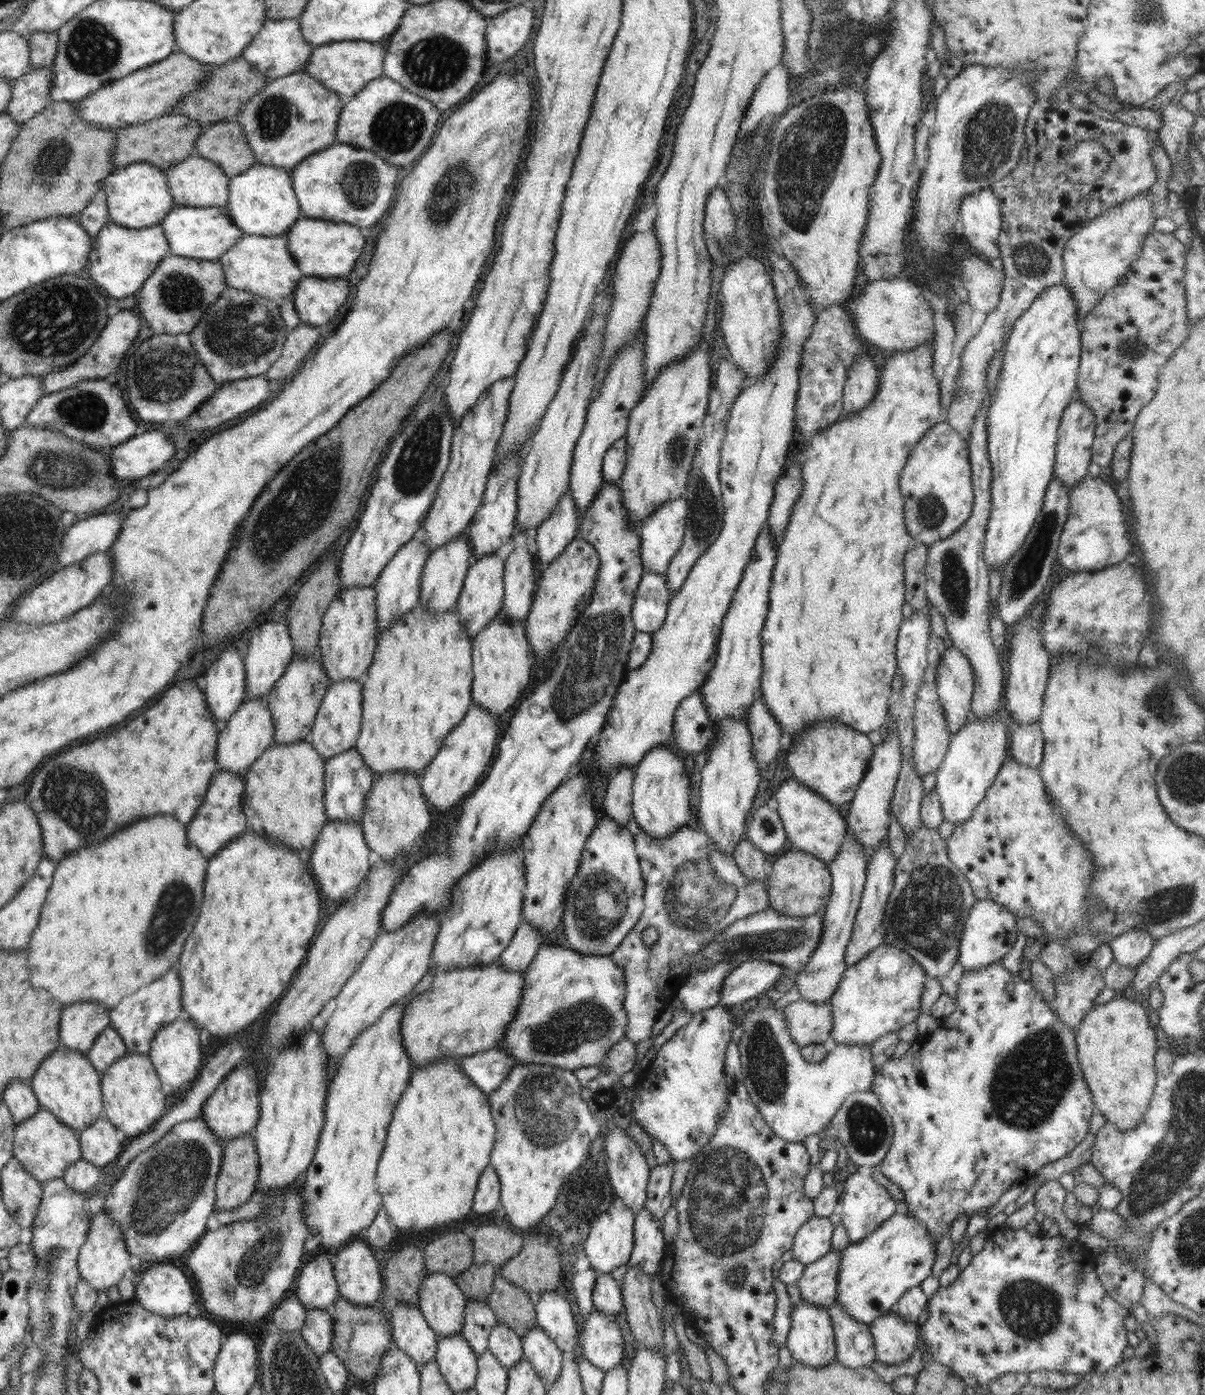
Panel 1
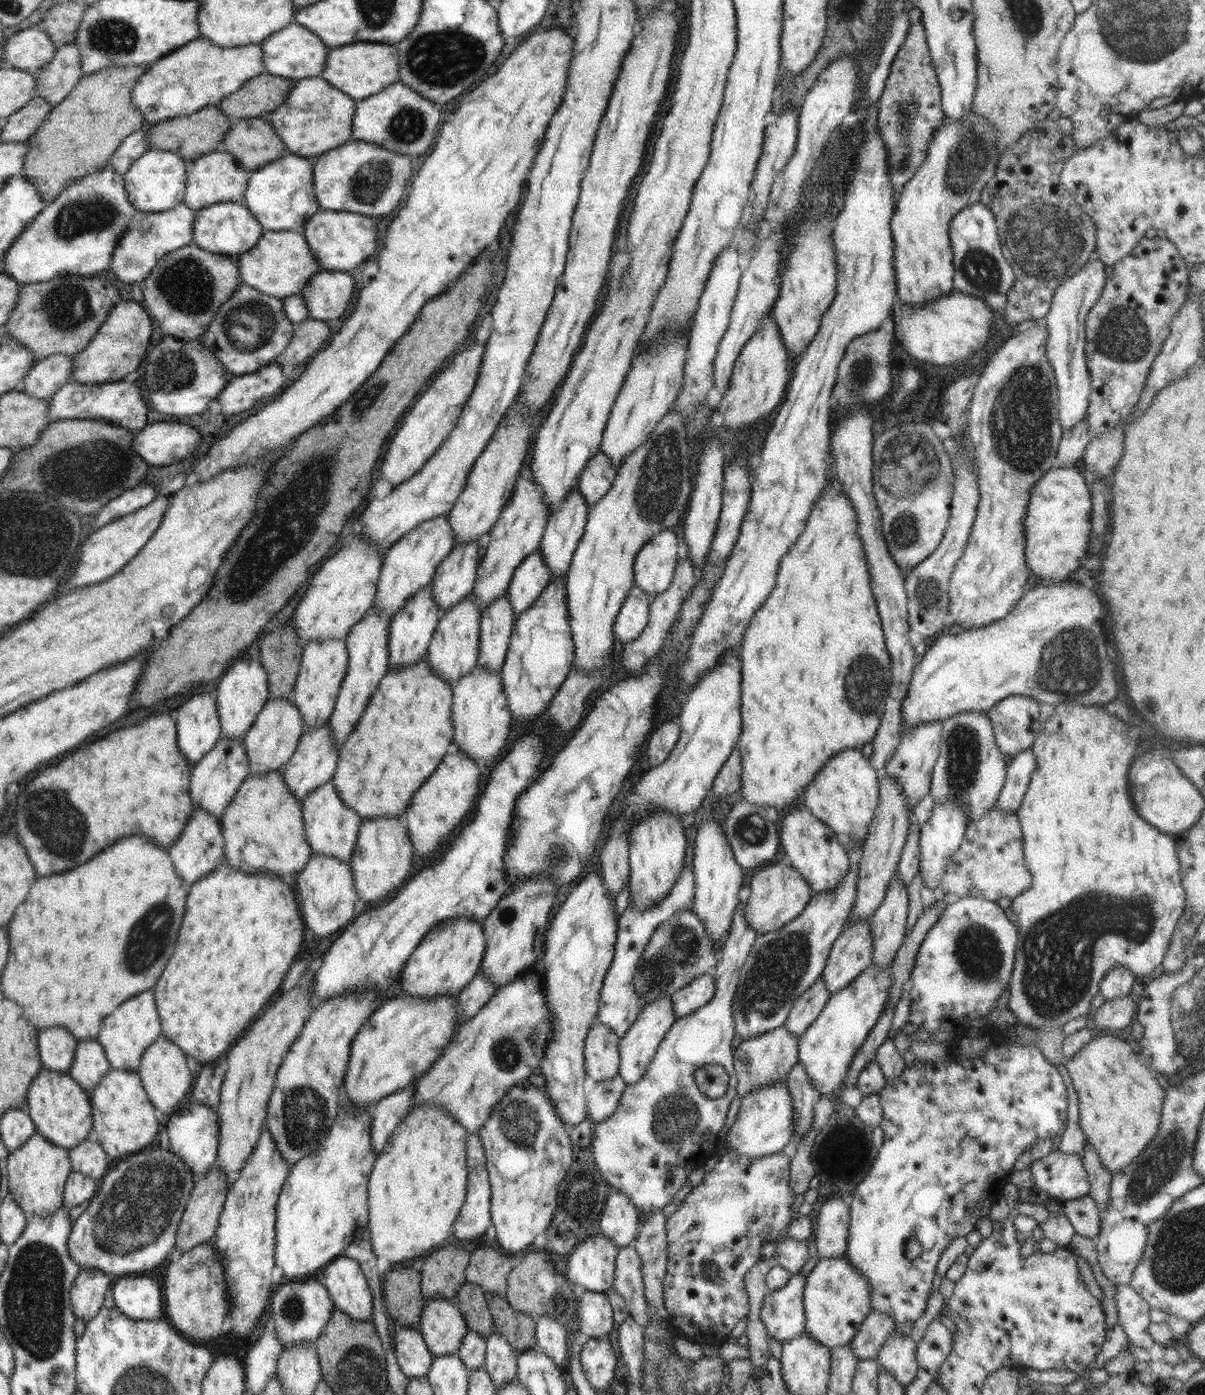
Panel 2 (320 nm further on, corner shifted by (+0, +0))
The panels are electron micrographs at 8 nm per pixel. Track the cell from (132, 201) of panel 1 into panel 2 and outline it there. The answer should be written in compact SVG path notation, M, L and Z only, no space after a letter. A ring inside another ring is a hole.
M149 149L137 158L126 174L123 174L129 201L138 211L162 212L183 202L186 192L186 169L189 162L178 153L162 149Z

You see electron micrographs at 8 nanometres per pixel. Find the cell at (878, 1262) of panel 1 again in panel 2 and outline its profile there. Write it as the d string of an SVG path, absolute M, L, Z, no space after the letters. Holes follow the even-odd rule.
M846 1252L838 1257L820 1259L806 1278L804 1334L812 1336L830 1350L848 1344L860 1332L862 1322L872 1314L871 1300L872 1289L868 1279L864 1279L856 1267L852 1267Z

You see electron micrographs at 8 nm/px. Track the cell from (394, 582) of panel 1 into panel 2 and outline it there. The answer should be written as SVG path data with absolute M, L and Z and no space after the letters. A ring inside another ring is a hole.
M373 606L366 611L364 618L350 629L344 640L349 654L346 676L342 680L342 687L339 690L333 713L327 720L329 726L331 726L333 741L338 748L341 748L348 735L354 730L368 701L378 688L378 683L388 672L387 664L390 656L389 622L389 616L385 616L377 606Z

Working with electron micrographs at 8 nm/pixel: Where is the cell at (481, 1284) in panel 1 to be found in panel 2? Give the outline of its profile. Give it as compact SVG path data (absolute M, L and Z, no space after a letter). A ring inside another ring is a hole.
M466 1282L456 1294L455 1303L466 1320L467 1329L482 1335L487 1340L494 1332L494 1322L484 1289L474 1283Z

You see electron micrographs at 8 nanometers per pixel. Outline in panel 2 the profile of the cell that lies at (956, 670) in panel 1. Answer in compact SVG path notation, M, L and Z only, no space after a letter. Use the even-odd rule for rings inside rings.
M933 720L932 722L925 722L916 728L913 728L910 732L906 732L902 735L901 742L894 749L892 756L887 760L885 767L886 771L884 776L896 778L896 781L900 783L902 791L904 791L904 797L908 799L908 805L910 805L910 811L913 811L914 807L920 802L924 796L930 793L932 788L932 772L939 759L940 743L942 738L943 721Z

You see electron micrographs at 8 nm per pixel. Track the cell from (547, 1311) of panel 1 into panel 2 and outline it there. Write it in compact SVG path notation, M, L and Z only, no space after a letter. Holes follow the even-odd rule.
M542 1316L535 1320L536 1342L531 1349L543 1352L554 1364L563 1366L568 1361L568 1336L558 1321Z

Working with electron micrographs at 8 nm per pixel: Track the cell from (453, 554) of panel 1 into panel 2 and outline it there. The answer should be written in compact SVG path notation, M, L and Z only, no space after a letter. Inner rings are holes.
M431 585L418 591L389 622L389 663L387 670L400 670L425 658L436 625L445 613L431 596Z

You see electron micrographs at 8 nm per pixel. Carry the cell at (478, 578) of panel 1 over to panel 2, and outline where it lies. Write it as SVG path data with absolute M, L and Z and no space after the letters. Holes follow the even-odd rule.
M468 594L458 604L446 610L436 625L424 659L427 660L431 671L442 680L455 684L462 676L477 666L481 612L482 610L471 598L471 594Z

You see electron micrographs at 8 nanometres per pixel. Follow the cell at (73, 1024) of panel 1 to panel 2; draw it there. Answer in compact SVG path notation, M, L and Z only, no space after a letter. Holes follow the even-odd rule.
M48 1028L38 1036L38 1053L44 1069L68 1071L74 1060L77 1038L65 1028Z

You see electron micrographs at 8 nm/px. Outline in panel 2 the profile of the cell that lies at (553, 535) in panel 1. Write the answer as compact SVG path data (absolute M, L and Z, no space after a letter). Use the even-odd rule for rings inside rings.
M539 550L529 554L516 568L510 586L507 590L513 611L516 612L517 616L524 612L534 601L538 598L544 588L548 586L551 581L552 575L548 570L547 564L544 562L543 556Z

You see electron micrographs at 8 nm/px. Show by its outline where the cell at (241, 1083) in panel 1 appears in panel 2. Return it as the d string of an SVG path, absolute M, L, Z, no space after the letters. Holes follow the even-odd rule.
M188 1101L164 1124L170 1142L168 1150L179 1156L196 1176L205 1175L215 1168L214 1162L216 1162L219 1143L219 1116L216 1108Z

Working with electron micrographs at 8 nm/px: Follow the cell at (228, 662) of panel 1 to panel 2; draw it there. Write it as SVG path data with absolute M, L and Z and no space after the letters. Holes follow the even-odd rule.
M216 692L194 695L174 714L179 751L194 764L222 734L215 696Z

